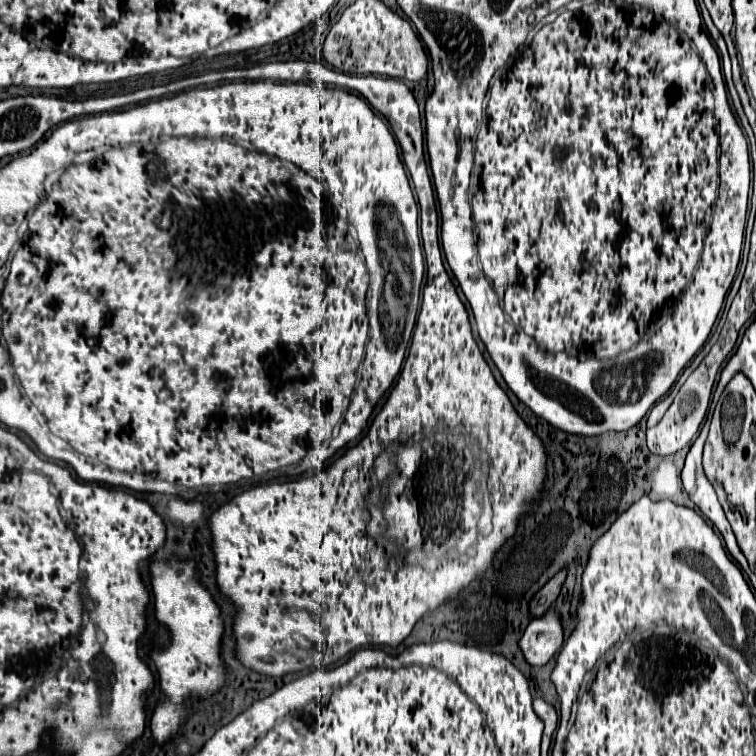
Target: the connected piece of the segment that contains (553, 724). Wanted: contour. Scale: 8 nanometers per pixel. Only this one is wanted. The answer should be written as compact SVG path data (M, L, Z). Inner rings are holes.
M533 699L533 709L537 711L537 717L545 723L545 729L543 729L543 753L547 753L547 749L551 747L551 739L553 739L553 733L557 729L557 713L551 705L547 705L543 699Z

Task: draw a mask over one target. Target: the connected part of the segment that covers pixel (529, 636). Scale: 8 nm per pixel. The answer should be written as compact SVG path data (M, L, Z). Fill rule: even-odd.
M549 611L539 619L531 619L519 641L519 649L531 667L541 667L561 649L561 643L563 629L559 615Z

